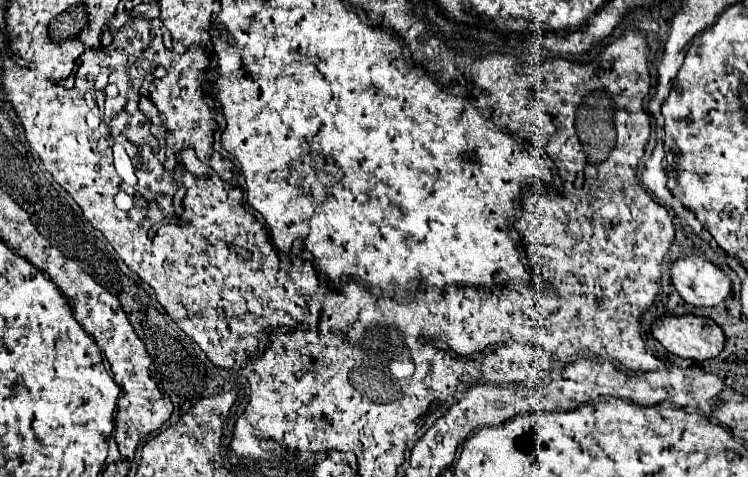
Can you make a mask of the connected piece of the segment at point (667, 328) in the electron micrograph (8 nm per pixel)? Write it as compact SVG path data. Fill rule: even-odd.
M664 315L652 323L652 335L674 355L692 361L716 357L724 347L724 333L710 317Z

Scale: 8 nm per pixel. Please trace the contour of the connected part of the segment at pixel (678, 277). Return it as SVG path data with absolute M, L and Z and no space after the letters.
M684 255L670 265L670 279L686 303L692 305L718 305L730 291L732 283L714 263L704 257Z

